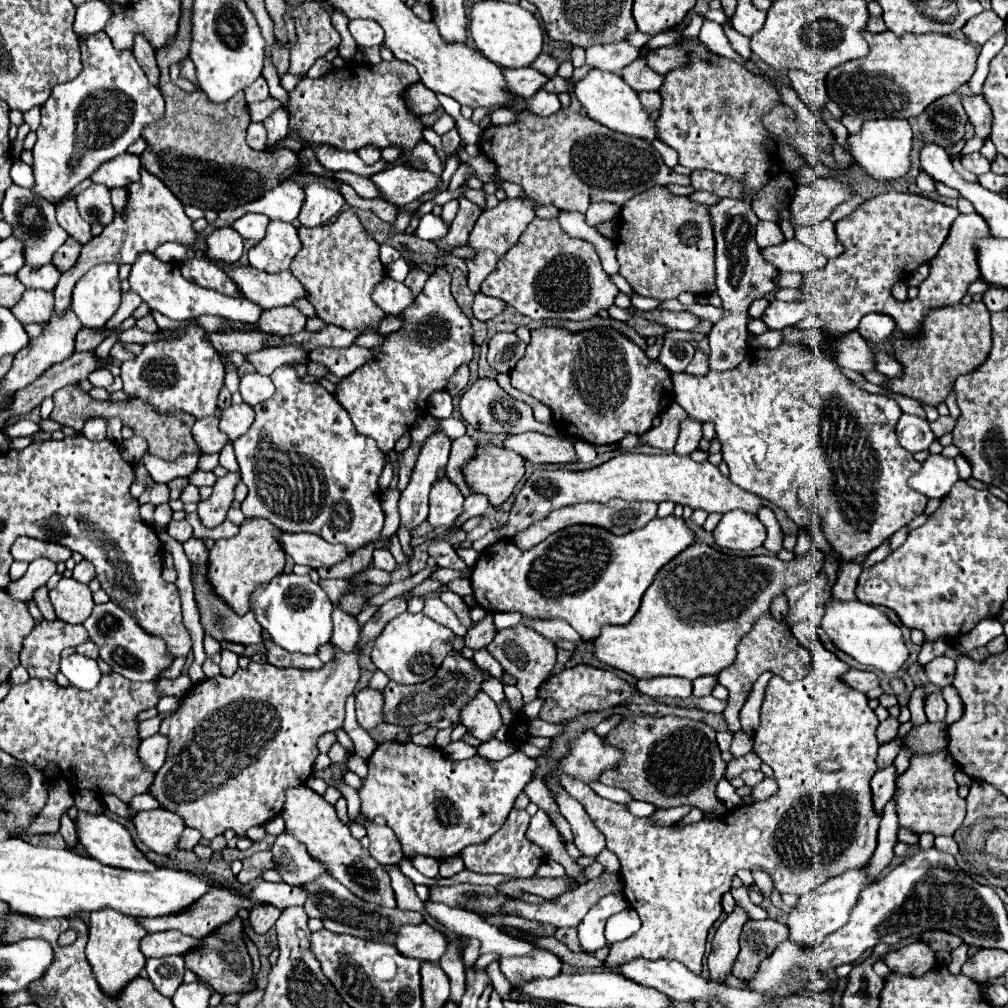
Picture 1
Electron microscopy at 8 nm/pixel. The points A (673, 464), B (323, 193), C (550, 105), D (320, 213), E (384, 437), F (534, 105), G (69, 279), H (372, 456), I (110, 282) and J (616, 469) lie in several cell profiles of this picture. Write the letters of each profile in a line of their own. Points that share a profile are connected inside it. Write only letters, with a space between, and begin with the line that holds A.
A J
B D
C F
E
G
H
I

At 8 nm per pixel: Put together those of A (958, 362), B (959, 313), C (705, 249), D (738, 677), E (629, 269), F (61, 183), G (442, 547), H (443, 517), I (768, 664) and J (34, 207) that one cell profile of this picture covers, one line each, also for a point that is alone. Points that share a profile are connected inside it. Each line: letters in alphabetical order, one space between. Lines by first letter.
A B
C E
D I
F
G
H
J

